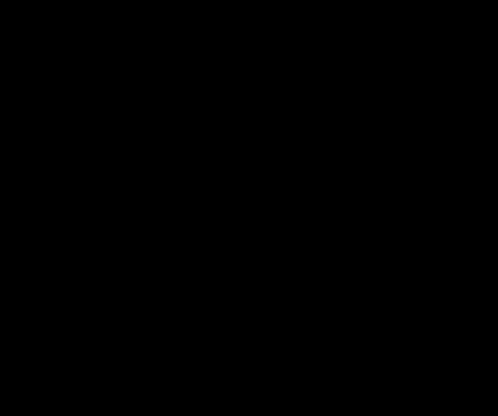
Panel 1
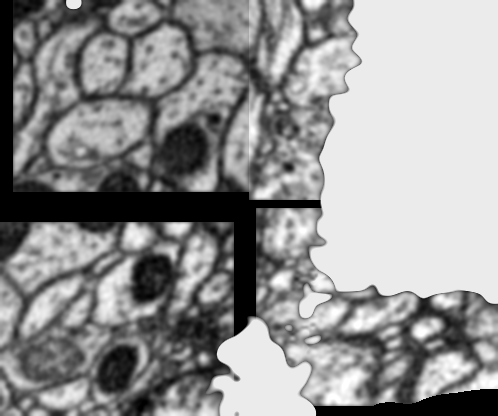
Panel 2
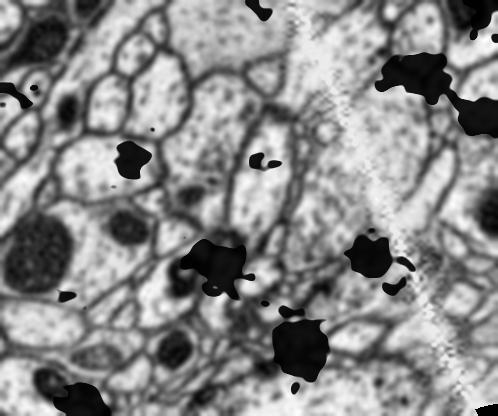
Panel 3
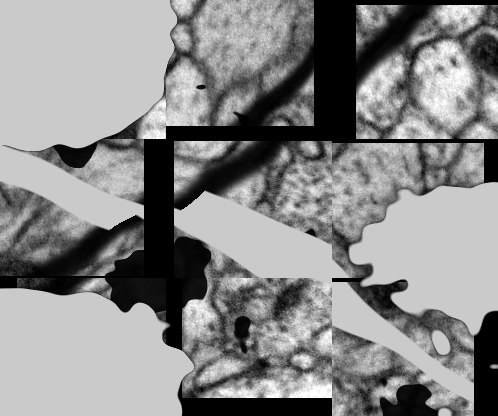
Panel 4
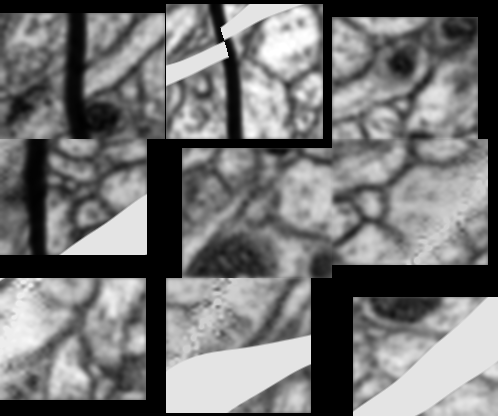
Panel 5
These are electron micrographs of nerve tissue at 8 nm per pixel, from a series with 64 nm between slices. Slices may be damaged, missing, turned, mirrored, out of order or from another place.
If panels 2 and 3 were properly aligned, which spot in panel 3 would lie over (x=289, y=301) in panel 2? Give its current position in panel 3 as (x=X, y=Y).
(x=309, y=312)

